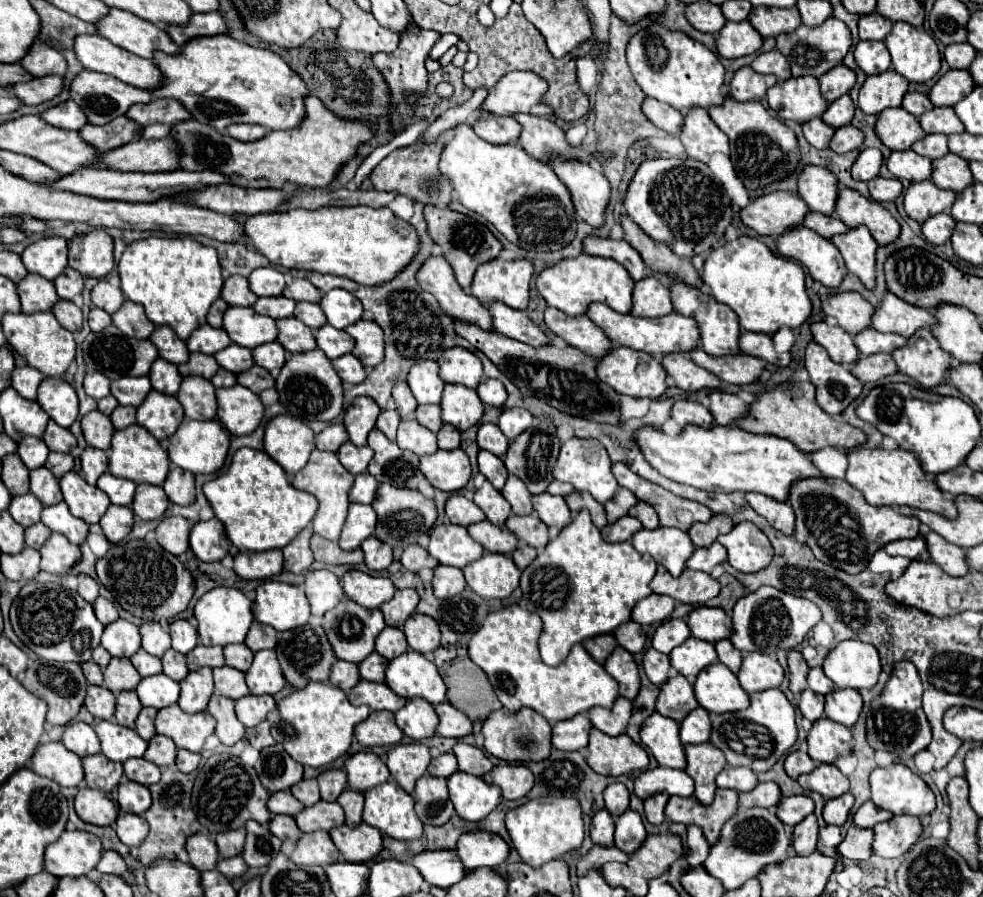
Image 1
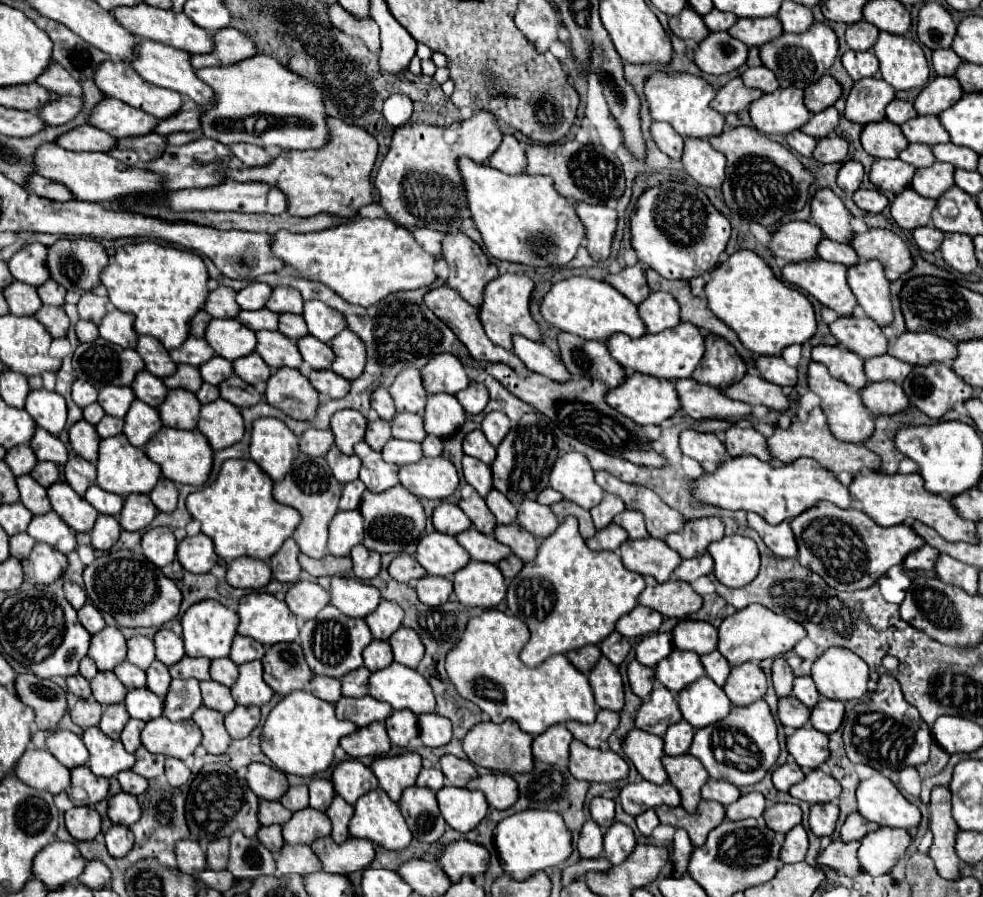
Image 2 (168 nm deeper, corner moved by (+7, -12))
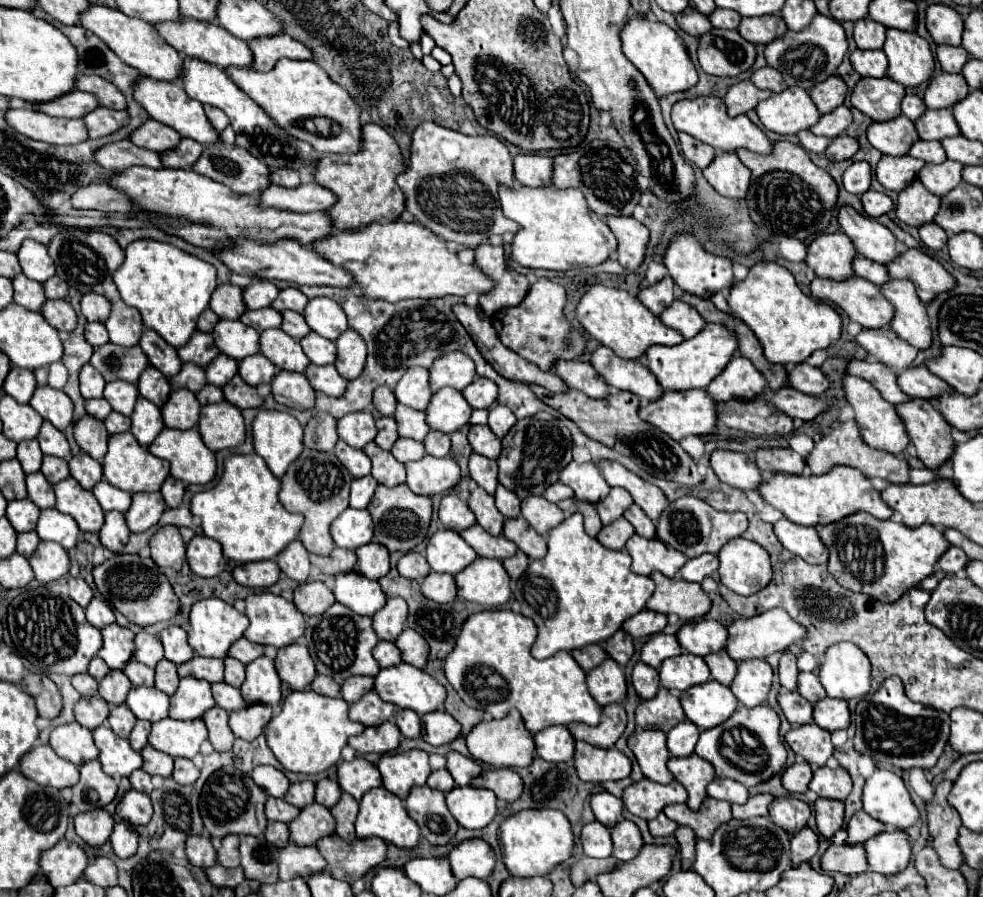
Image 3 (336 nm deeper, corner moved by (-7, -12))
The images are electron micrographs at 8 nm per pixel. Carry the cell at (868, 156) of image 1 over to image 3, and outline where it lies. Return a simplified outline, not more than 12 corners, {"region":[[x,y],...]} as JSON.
{"region":[[855,161],[843,173],[843,185],[863,195],[871,185],[867,161]]}

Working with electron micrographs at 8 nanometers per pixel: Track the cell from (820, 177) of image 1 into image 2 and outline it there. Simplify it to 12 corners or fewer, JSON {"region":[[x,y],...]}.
{"region":[[827,187],[811,199],[811,219],[833,241],[853,235],[851,213]]}

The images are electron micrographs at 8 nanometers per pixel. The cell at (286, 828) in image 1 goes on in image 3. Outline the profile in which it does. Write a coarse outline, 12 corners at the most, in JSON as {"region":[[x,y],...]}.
{"region":[[269,823],[265,839],[281,849],[289,843],[285,823]]}

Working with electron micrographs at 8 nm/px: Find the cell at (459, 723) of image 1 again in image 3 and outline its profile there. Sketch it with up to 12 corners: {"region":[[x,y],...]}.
{"region":[[447,711],[421,717],[423,739],[435,747],[451,743],[461,725]]}

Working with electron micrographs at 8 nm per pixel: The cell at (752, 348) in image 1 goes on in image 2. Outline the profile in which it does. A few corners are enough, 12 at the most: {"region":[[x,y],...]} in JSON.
{"region":[[781,357],[759,359],[755,369],[775,385],[795,385],[797,369]]}

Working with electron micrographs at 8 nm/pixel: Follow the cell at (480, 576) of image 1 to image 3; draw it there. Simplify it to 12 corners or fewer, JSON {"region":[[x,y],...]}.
{"region":[[477,557],[455,575],[457,595],[497,607],[511,597],[499,559]]}

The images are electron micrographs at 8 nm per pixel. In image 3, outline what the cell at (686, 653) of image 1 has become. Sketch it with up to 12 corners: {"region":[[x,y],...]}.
{"region":[[681,653],[661,663],[667,689],[685,691],[709,681],[701,657]]}

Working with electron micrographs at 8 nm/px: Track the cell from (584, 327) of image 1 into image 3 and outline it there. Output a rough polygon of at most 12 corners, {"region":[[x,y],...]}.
{"region":[[603,345],[591,365],[615,391],[643,401],[663,395],[641,361],[619,359]]}

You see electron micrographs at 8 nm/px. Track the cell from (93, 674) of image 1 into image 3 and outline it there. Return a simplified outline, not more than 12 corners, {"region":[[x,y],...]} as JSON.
{"region":[[89,673],[71,677],[73,687],[85,695],[97,695],[97,681]]}

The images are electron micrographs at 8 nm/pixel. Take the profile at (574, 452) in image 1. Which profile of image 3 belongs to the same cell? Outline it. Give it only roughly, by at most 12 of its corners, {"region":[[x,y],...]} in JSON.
{"region":[[571,461],[561,473],[579,501],[599,503],[609,485],[595,463]]}

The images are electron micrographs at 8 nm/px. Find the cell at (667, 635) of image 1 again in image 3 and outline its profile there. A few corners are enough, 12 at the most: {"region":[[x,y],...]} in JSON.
{"region":[[657,633],[643,645],[641,661],[657,669],[679,655],[675,635]]}

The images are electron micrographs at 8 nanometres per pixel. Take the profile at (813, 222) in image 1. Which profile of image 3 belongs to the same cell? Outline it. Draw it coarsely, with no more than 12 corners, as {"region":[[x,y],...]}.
{"region":[[861,257],[853,261],[857,277],[879,285],[889,281],[883,265]]}

